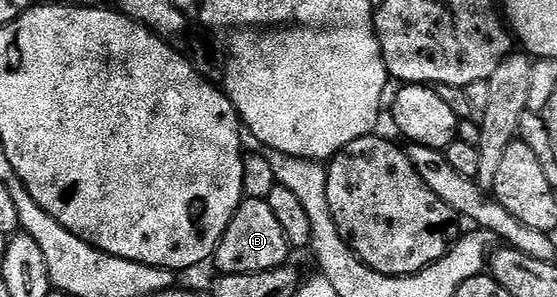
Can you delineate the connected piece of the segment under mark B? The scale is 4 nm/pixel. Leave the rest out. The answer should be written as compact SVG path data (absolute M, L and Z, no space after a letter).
M244 198L233 214L229 226L225 226L225 234L219 239L215 248L213 264L216 264L222 275L257 274L265 270L284 267L288 263L289 245L277 222L273 210L269 210L267 200L249 200Z

